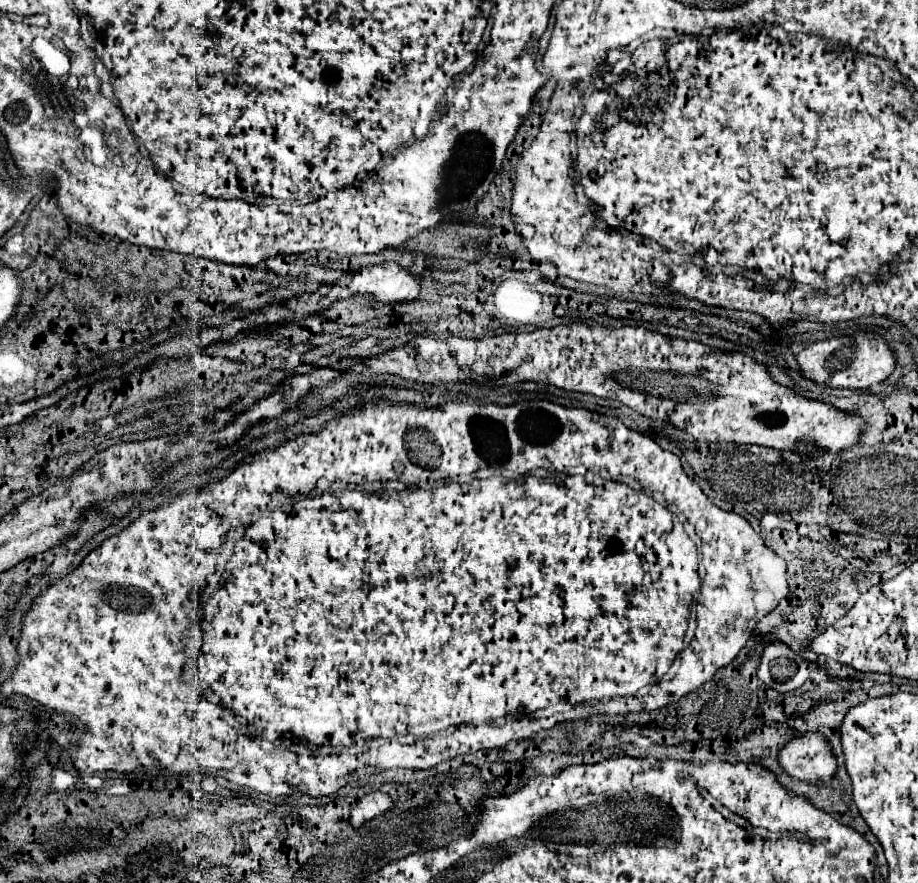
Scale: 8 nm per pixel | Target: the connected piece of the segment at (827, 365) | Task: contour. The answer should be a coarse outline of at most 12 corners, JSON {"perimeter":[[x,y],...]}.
{"perimeter":[[880,334],[814,342],[798,354],[806,378],[870,388],[896,370]]}

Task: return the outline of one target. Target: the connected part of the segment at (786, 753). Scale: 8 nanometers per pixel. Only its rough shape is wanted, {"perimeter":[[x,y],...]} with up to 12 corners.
{"perimeter":[[820,732],[794,736],[778,764],[790,778],[832,784],[832,744]]}

